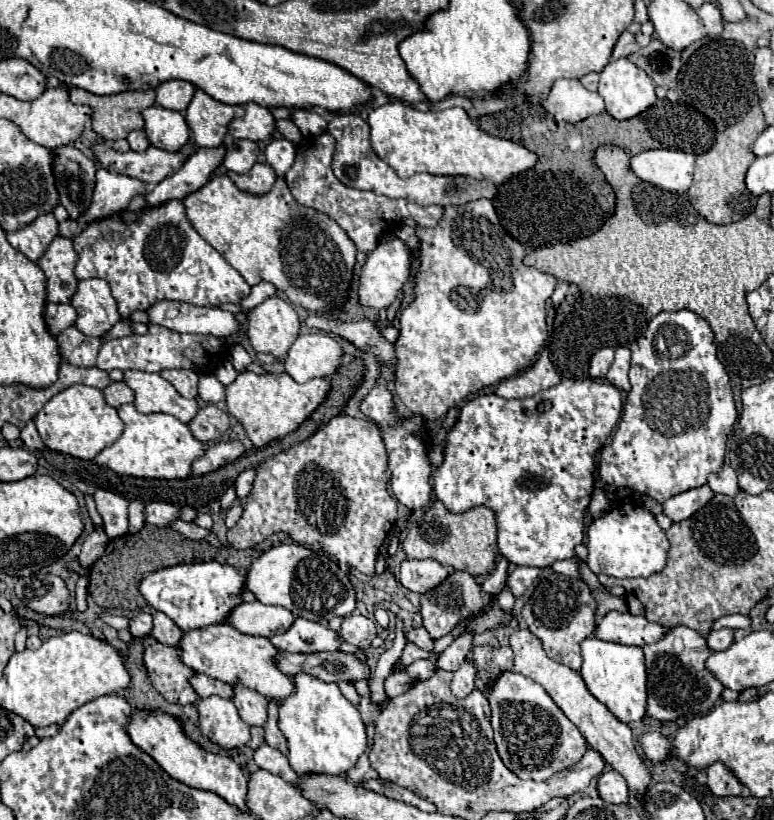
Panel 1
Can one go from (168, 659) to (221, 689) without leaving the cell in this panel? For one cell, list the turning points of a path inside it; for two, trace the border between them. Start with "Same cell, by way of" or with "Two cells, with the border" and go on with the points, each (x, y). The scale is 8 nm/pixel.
Two cells, with the border (195, 672), (189, 678), (189, 684), (194, 688), (194, 691), (198, 694), (199, 699)

